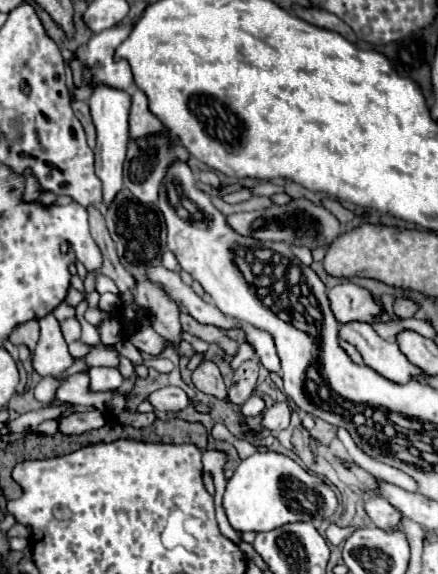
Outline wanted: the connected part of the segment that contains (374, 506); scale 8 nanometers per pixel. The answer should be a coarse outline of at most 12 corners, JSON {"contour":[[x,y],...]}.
{"contour":[[369,492],[363,508],[375,526],[399,528],[399,510]]}

